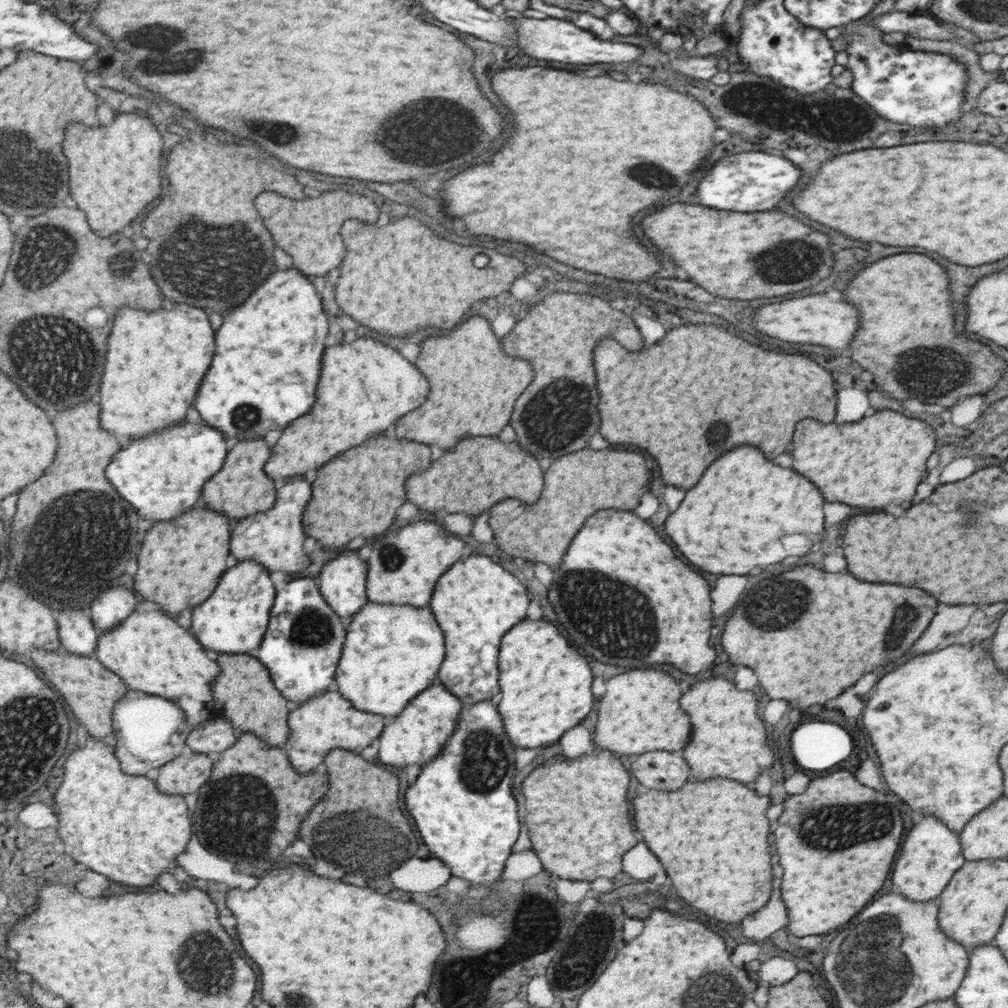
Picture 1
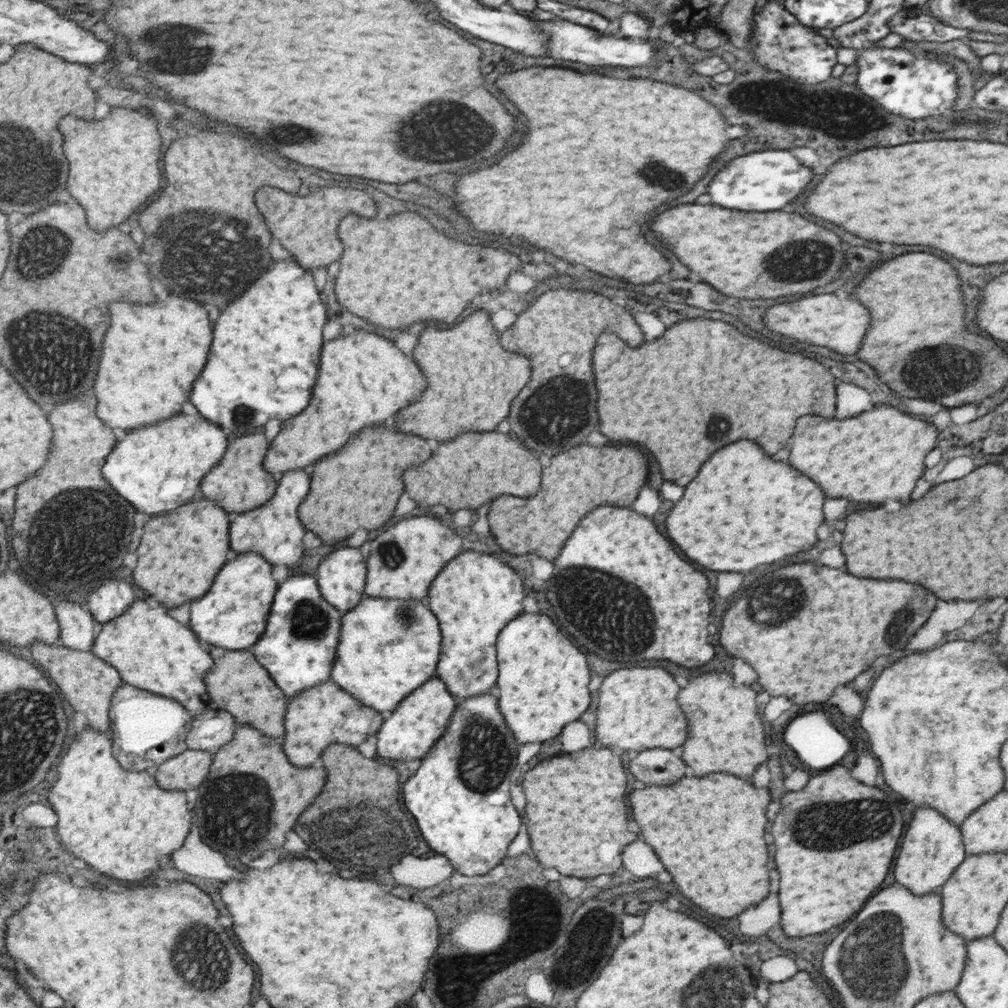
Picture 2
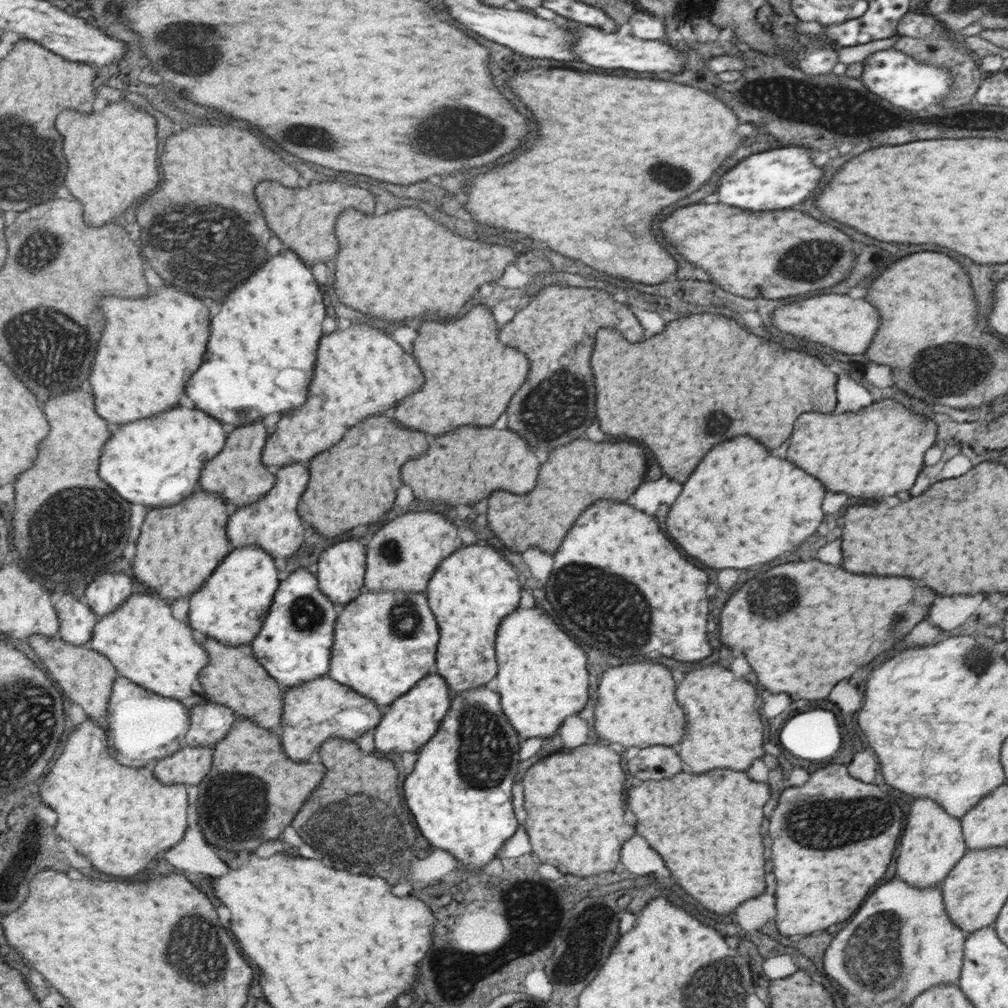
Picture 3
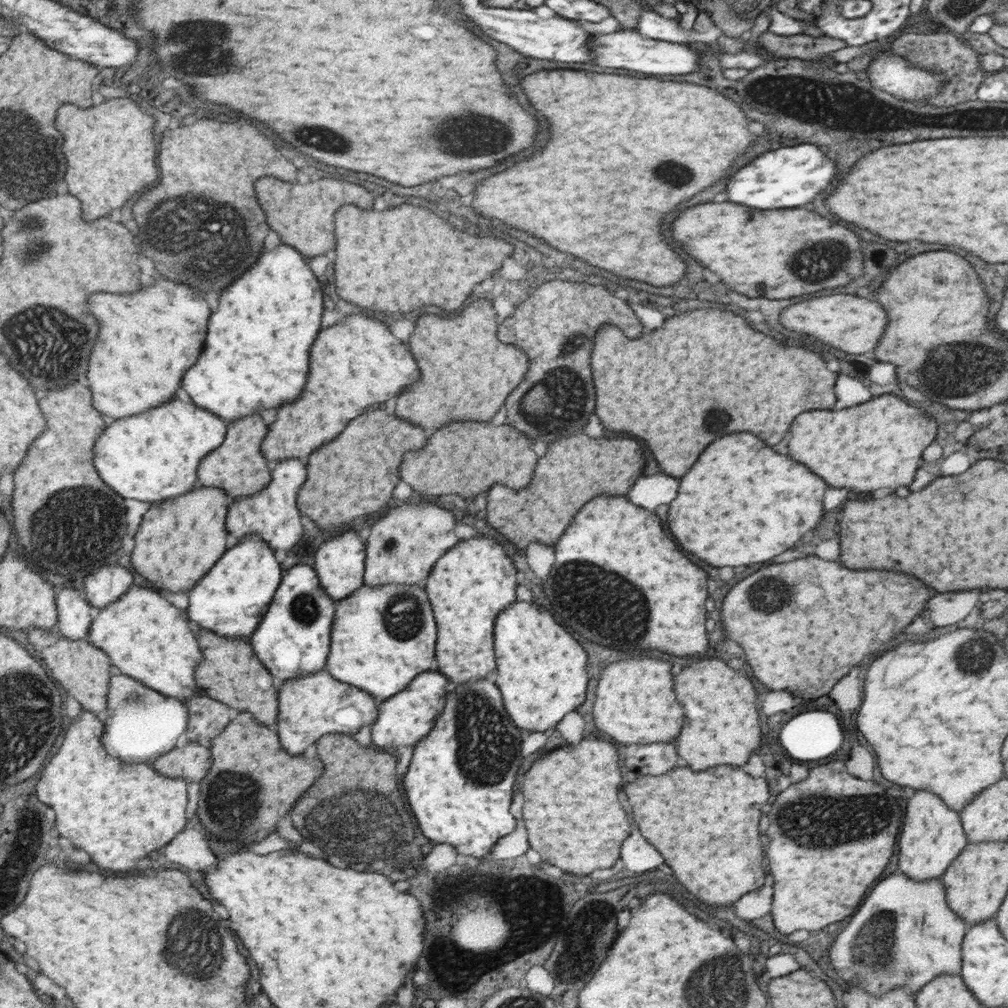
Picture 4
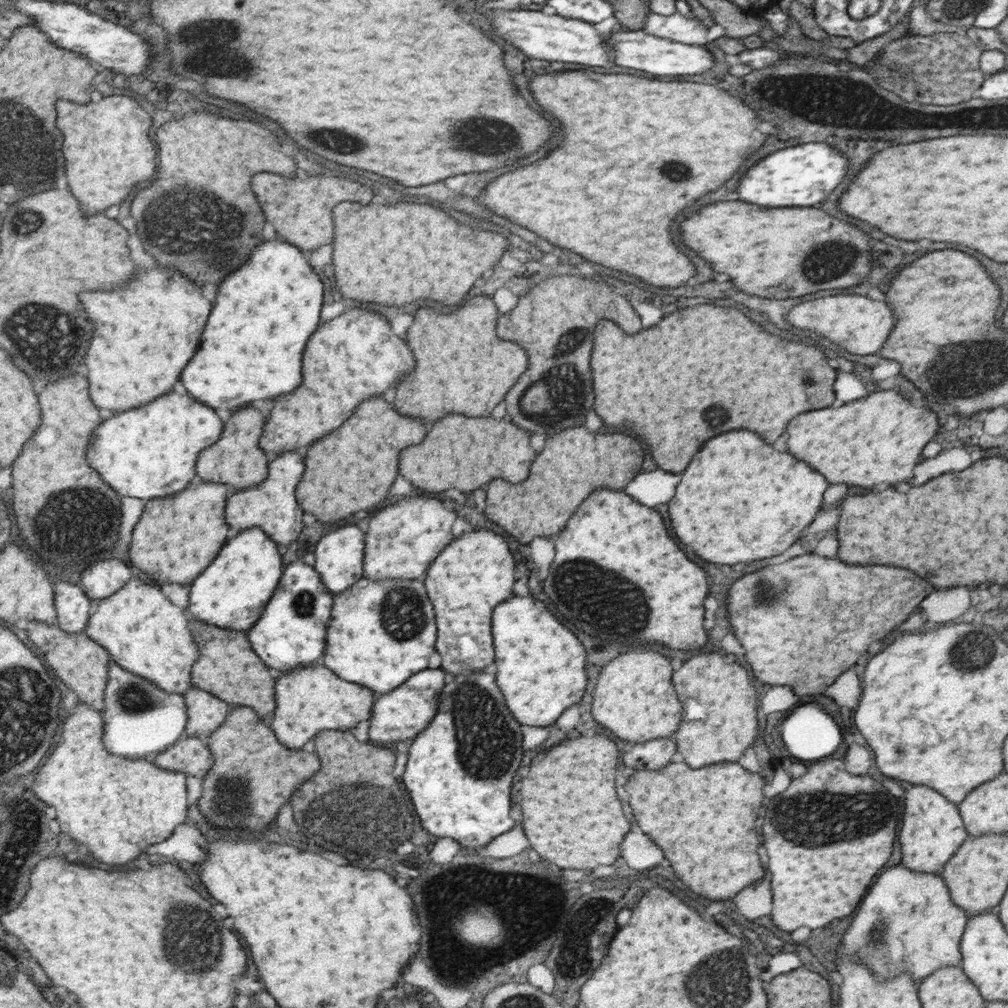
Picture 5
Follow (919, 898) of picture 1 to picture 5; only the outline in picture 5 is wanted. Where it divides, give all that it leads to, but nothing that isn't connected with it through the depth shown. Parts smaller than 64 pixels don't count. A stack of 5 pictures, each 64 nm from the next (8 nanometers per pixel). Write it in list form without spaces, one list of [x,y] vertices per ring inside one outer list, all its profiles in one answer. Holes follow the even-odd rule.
[[[912,786],[906,792],[906,816],[902,818],[902,864],[914,872],[940,873],[943,866],[969,838],[968,828],[959,808],[946,796],[929,786]]]

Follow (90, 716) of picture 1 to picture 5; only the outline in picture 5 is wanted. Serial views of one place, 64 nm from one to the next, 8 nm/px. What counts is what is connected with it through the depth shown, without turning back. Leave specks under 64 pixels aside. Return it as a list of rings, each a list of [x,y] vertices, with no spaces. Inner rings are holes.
[[[40,620],[30,621],[28,628],[26,637],[29,642],[36,644],[44,653],[44,658],[59,676],[60,681],[73,689],[79,695],[79,700],[104,712],[111,675],[111,652],[98,644],[98,641],[90,637],[86,631],[72,634],[66,632],[59,624],[50,625]]]

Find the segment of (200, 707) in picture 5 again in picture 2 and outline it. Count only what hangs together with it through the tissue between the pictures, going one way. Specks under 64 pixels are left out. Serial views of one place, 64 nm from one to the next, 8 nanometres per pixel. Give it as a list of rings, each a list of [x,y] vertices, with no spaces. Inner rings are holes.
[[[213,705],[202,716],[195,719],[193,729],[187,738],[188,747],[194,750],[209,750],[215,755],[236,736],[236,717],[228,710]]]

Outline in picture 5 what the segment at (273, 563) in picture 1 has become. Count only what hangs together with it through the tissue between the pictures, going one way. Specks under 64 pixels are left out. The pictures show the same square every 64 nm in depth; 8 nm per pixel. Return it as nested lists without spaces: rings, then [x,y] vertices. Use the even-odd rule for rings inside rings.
[[[288,452],[280,455],[270,464],[270,476],[266,483],[252,489],[237,490],[229,498],[227,506],[230,526],[238,532],[251,528],[264,528],[279,545],[294,544],[304,532],[304,510],[296,498],[296,490],[306,474],[306,460],[300,452]]]

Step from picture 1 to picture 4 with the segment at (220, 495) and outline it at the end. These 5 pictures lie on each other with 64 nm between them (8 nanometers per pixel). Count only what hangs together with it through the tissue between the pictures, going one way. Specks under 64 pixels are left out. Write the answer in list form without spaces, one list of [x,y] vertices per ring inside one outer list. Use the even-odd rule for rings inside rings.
[[[254,414],[240,420],[232,421],[226,442],[202,461],[199,476],[206,487],[216,487],[229,490],[232,500],[258,494],[270,487],[273,480],[273,471],[268,464],[262,446],[269,435],[270,426],[264,422],[262,414]],[[232,462],[232,464],[230,464]],[[236,462],[236,464],[234,464]]]

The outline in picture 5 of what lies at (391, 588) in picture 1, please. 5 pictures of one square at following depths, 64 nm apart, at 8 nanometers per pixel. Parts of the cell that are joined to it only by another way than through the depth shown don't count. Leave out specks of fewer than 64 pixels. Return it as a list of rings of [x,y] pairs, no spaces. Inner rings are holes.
[[[410,498],[400,500],[396,506],[386,506],[370,520],[366,536],[365,575],[370,580],[387,578],[422,578],[428,566],[438,554],[454,540],[452,526],[456,514],[446,510],[440,500],[434,498]]]

